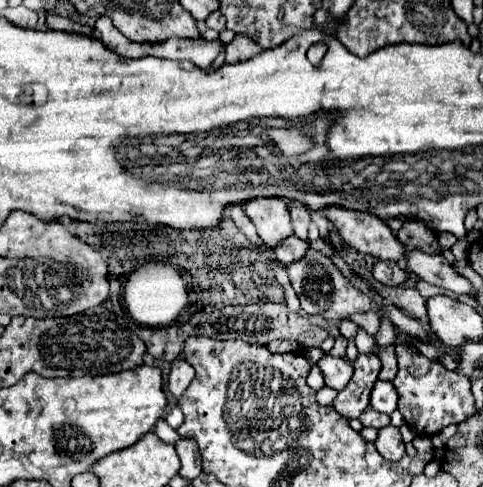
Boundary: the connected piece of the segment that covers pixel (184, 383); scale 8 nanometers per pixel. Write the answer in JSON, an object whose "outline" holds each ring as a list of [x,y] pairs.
{"outline":[[[183,358],[173,360],[173,362],[171,362],[169,380],[167,380],[167,386],[169,386],[171,394],[173,394],[175,398],[179,398],[179,396],[185,392],[185,388],[191,384],[193,376],[195,376],[193,368],[191,368]]]}

